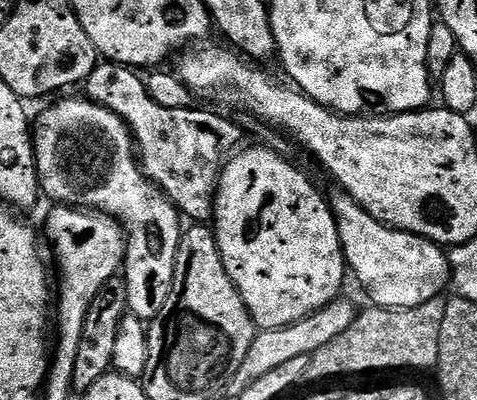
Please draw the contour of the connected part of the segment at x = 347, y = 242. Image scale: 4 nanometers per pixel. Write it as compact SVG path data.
M341 191L334 192L329 198L328 204L334 223L337 225L337 235L341 243L342 254L346 259L347 268L352 277L356 277L369 301L379 309L411 309L423 305L437 298L438 293L447 289L450 280L449 256L445 250L435 244L434 241L426 240L422 236L412 235L411 232L400 232L399 229L390 229L368 215L354 199Z

